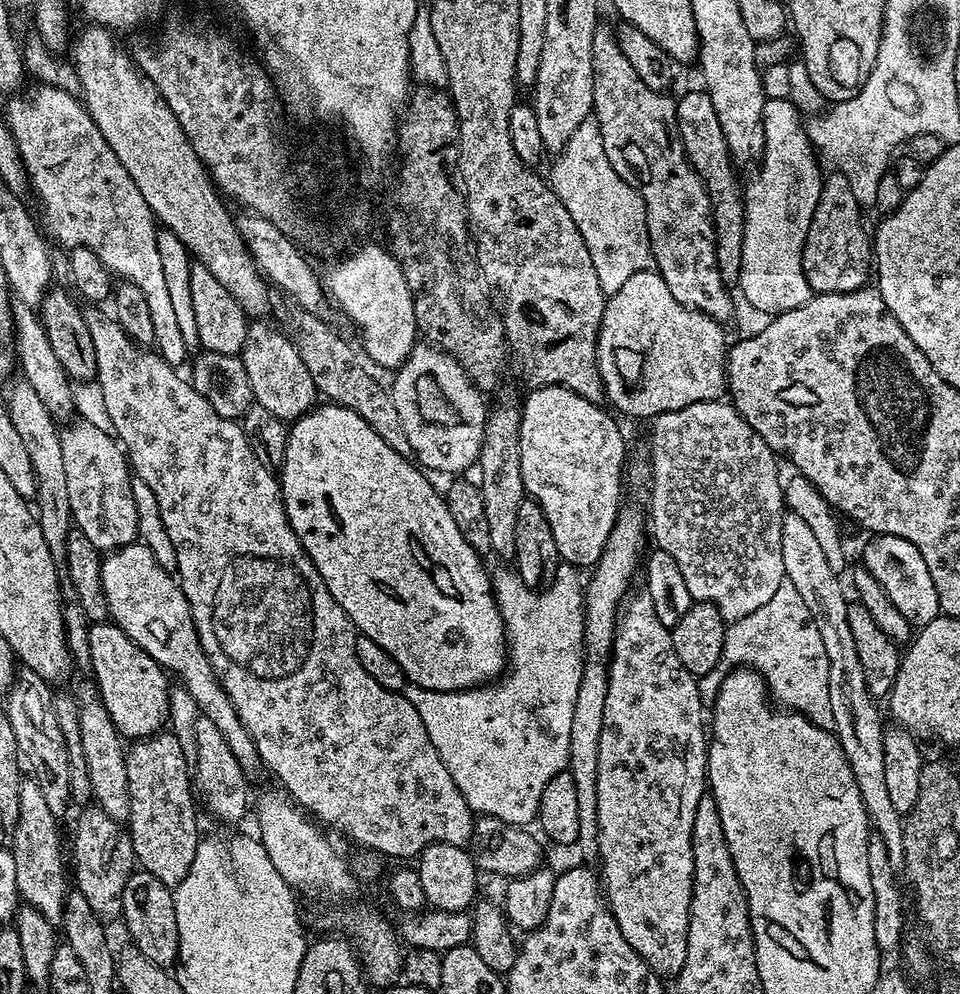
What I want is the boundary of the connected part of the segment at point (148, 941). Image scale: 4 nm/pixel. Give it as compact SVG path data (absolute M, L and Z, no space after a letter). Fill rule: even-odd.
M143 870L133 871L132 876L126 882L126 890L122 890L122 924L128 927L128 936L131 947L138 951L150 962L154 962L160 968L168 968L175 965L180 959L178 950L178 914L174 910L174 892L173 889L166 887L154 874Z

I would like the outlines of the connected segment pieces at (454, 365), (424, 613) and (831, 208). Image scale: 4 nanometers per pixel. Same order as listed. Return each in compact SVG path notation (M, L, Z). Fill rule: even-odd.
M417 342L413 345L410 354L401 362L399 368L395 369L393 376L396 377L392 380L392 386L390 385L391 398L412 447L411 455L418 461L419 467L429 473L467 473L464 471L479 461L482 450L482 434L489 409L486 403L484 404L485 393L477 388L463 366L451 354L427 342Z
M331 402L321 403L305 416L298 417L289 427L286 454L278 470L280 497L284 500L286 518L298 542L314 562L318 574L322 574L322 582L326 582L326 590L330 590L330 594L334 594L334 602L338 602L338 606L346 610L357 633L378 642L378 646L382 646L382 650L386 650L386 654L390 654L390 658L394 658L394 662L402 666L405 677L411 683L417 684L419 688L457 692L463 688L495 681L505 671L504 619L500 613L500 607L496 605L496 594L492 587L489 569L484 569L484 564L480 561L483 560L481 553L476 552L471 548L470 543L466 542L466 538L458 530L457 523L450 516L450 510L447 509L447 502L441 489L436 489L427 478L429 479L409 457L391 449L358 413Z
M836 169L829 173L821 181L814 218L804 239L802 266L813 293L853 292L869 283L874 268L872 236L867 235L864 240L838 240L838 234L850 234L850 216L864 218L864 214L857 202L857 192L851 189L846 176Z

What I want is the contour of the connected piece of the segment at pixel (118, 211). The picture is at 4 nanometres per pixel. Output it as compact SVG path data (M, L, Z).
M40 86L27 97L30 102L38 98L36 106L24 108L24 98L13 98L6 105L6 121L9 130L16 139L31 191L36 191L40 204L44 207L44 220L52 231L53 241L61 240L65 249L86 246L102 258L109 270L114 270L121 281L128 281L142 290L147 305L150 306L151 321L154 322L155 347L160 357L173 366L180 366L184 359L189 359L190 349L182 342L182 333L178 327L178 318L170 302L170 294L166 291L166 281L162 274L162 257L158 254L156 234L158 221L153 216L150 206L146 206L146 198L134 186L134 178L126 174L126 166L118 162L118 154L110 150L106 138L102 138L102 130L88 113L88 109L73 93L64 92L55 86Z

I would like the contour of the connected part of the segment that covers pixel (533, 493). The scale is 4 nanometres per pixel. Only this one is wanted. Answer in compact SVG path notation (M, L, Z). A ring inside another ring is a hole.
M551 384L545 388L532 388L529 393L528 397L523 397L520 410L525 493L542 506L546 522L550 522L550 530L554 533L554 546L558 546L561 561L577 570L591 569L598 562L622 507L620 479L623 481L626 476L624 436L616 425L617 417L607 407L582 398L582 394L574 394L574 390Z

